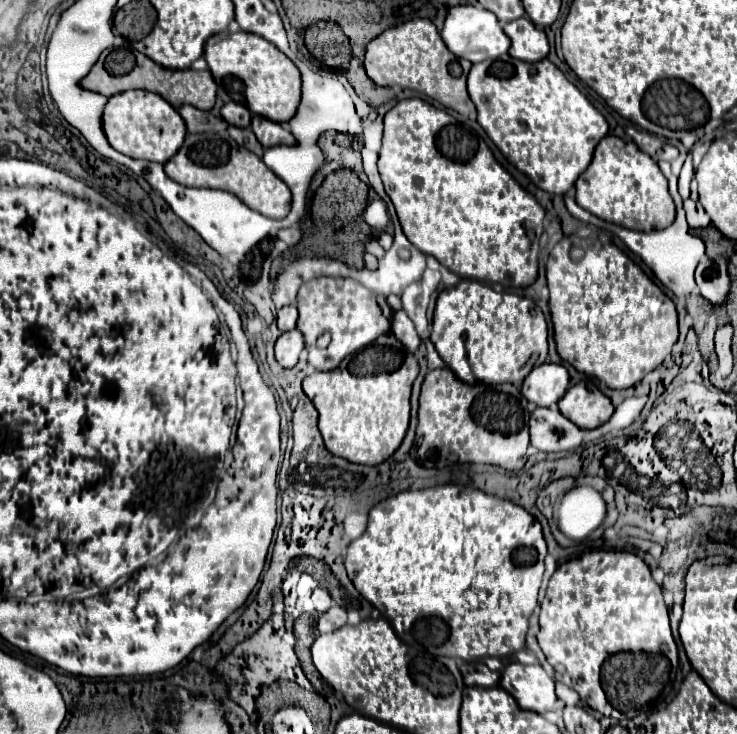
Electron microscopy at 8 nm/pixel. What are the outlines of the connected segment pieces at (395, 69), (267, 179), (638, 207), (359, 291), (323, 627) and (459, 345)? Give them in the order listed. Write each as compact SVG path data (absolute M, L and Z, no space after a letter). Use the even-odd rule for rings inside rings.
M409 20L384 30L378 38L368 44L364 68L368 78L378 86L402 86L414 92L420 92L446 108L456 110L458 114L476 120L476 108L466 90L466 72L456 72L456 56L446 48L438 28L432 20Z
M196 132L188 134L182 148L164 164L166 174L182 186L206 186L228 190L248 208L268 218L284 218L290 212L288 186L268 170L268 166L250 150L238 146L228 134Z
M604 136L596 146L590 166L576 182L576 202L602 220L644 232L664 230L676 216L668 182L658 164L634 142L624 142L616 136Z
M314 278L304 284L298 292L298 330L304 334L308 362L316 370L334 370L346 356L352 356L370 342L374 342L382 332L390 330L392 308L386 298L378 298L360 282L350 278ZM330 334L330 344L318 348L318 338Z
M334 604L329 610L318 618L316 628L322 633L332 632L345 625L347 610L339 604Z
M460 280L454 288L444 288L437 298L430 342L436 346L448 368L466 384L510 382L518 386L534 366L544 364L548 358L548 324L542 310L530 298L496 292L478 280Z

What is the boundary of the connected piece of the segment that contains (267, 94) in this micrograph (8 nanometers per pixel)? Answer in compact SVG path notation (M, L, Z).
M232 21L229 32L216 34L206 42L204 58L216 84L222 86L234 102L276 122L288 122L296 114L302 94L300 72L294 62L268 40L244 32L236 21Z

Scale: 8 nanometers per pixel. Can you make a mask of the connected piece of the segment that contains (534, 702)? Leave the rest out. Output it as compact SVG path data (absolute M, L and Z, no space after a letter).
M512 662L502 670L500 686L516 698L520 708L544 714L552 710L562 710L564 702L554 692L554 680L546 674L542 666L524 666Z

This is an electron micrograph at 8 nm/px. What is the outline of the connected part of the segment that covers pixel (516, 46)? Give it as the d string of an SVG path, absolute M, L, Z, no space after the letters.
M518 18L504 26L510 38L510 54L524 62L538 62L548 56L548 40L542 30L538 30L532 20Z

